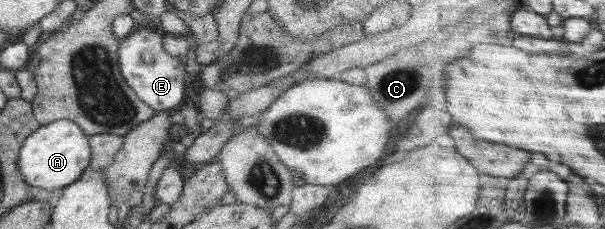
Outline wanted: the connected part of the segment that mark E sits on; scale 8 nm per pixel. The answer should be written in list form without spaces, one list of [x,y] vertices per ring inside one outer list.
[[[137,26],[119,41],[118,68],[124,82],[146,105],[159,112],[174,110],[184,101],[185,65],[181,57],[176,58],[165,52],[161,34],[156,29]]]

